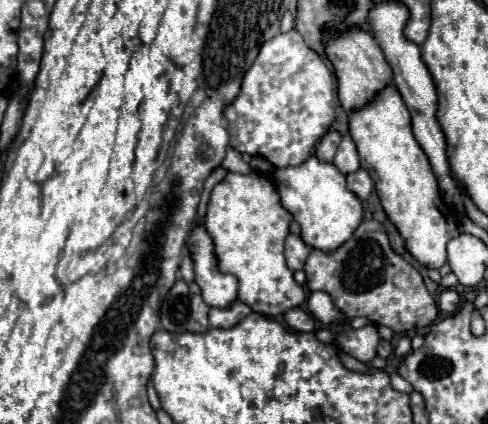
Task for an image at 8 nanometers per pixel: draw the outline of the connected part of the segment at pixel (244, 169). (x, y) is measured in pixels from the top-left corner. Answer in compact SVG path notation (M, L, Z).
M227 148L227 154L225 154L225 160L221 164L225 170L229 172L239 172L239 174L251 174L251 166L247 162L243 162L241 154L235 152L235 148Z

